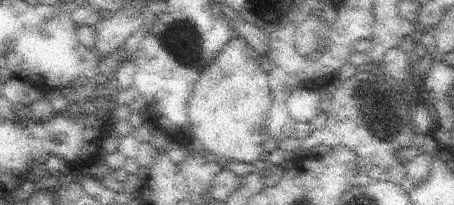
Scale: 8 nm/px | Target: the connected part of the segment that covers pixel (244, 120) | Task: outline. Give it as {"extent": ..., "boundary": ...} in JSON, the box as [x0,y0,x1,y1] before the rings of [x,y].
{"extent":[188,36,272,167],"boundary":[[[236,36],[204,66],[204,72],[192,90],[188,114],[193,137],[202,143],[207,153],[214,154],[222,162],[243,162],[261,167],[264,142],[270,138],[267,123],[271,105],[272,94],[264,60],[244,38]]]}

